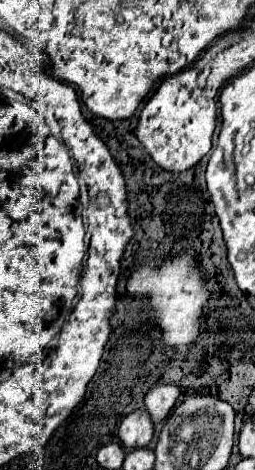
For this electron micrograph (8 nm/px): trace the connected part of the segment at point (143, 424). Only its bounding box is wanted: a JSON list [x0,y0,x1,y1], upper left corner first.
[119,409,153,449]

